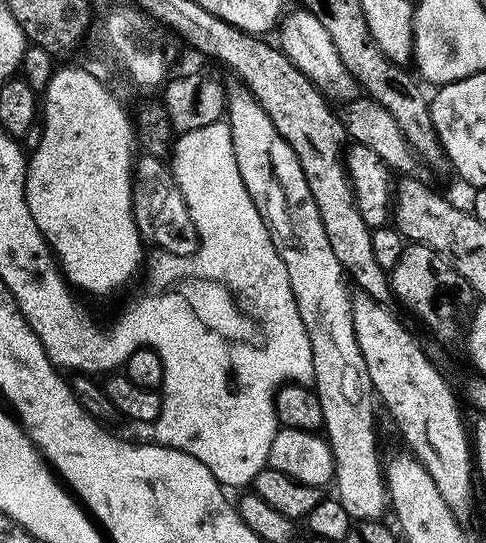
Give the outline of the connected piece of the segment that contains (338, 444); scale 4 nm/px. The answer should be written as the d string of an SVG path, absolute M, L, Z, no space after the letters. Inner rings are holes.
M237 79L231 82L226 85L224 120L230 126L232 151L236 155L236 167L240 167L240 179L244 179L244 187L252 203L256 203L256 211L260 211L280 259L284 267L288 267L288 283L292 287L304 331L308 331L308 343L312 343L312 388L318 394L320 407L324 411L322 429L334 456L332 489L338 492L335 493L336 500L354 521L379 520L383 516L382 512L388 509L388 490L384 461L378 458L378 433L374 430L376 394L368 375L368 363L364 363L364 355L360 355L360 343L356 343L351 286L344 280L342 264L328 244L328 235L324 235L324 223L320 219L320 211L316 211L316 199L312 199L312 191L308 191L308 179L300 167L300 159L296 159L296 151L292 151L280 131L276 131L272 119L268 119L268 111L260 107L252 90Z

